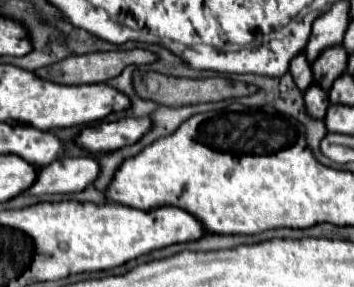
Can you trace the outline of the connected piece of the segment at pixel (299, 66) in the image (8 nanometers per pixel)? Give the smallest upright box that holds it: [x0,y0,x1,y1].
[290,52,314,92]

